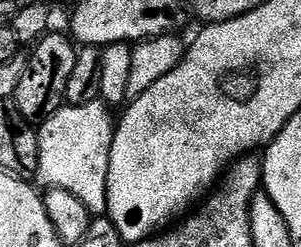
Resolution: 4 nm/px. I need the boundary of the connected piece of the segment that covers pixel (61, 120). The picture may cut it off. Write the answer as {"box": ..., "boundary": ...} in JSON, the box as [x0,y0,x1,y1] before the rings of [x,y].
{"box":[37,103,117,215],"boundary":[[[96,103],[93,105],[68,105],[64,104],[63,108],[59,109],[52,115],[52,117],[47,118],[46,121],[42,122],[38,126],[37,132],[39,135],[39,171],[37,174],[38,180],[44,181],[44,186],[50,187],[52,189],[64,189],[69,191],[73,195],[77,195],[77,199],[81,199],[81,203],[87,205],[87,210],[92,213],[92,215],[103,215],[107,211],[107,184],[109,183],[109,159],[111,158],[111,144],[115,138],[115,127],[117,124],[116,118],[113,116],[111,118],[112,110],[108,108],[106,104]]]}

